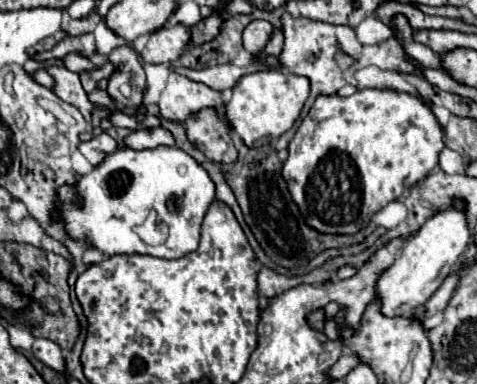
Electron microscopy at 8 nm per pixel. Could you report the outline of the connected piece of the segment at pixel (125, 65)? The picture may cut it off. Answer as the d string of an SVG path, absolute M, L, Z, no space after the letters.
M122 45L108 55L116 73L108 79L108 93L116 101L116 109L134 113L142 105L144 97L144 69L134 47Z

